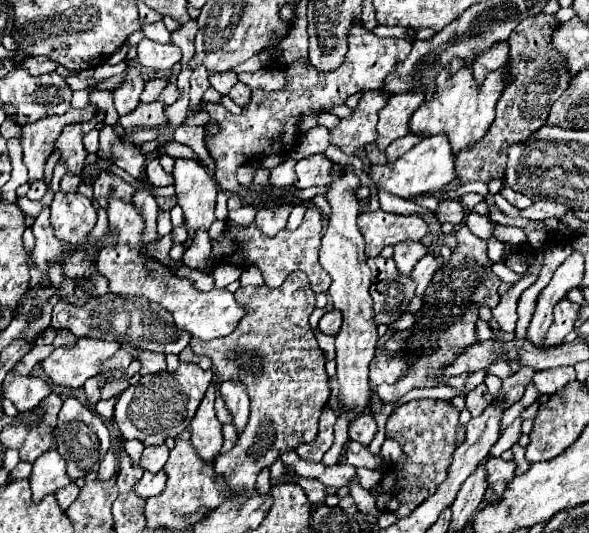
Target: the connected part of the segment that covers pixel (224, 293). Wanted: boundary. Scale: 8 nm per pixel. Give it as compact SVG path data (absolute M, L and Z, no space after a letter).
M110 197L108 199L108 221L110 221L110 227L118 231L118 245L108 247L106 251L100 251L98 271L108 279L112 293L146 297L154 303L160 303L174 315L174 321L180 329L204 341L226 337L236 329L236 325L242 321L246 311L244 307L236 303L234 293L230 293L228 289L216 289L216 287L208 293L198 291L188 277L176 275L170 267L162 265L156 257L148 257L146 253L142 253L142 249L146 247L146 243L142 241L144 217L136 211L132 201L126 203L122 199Z

